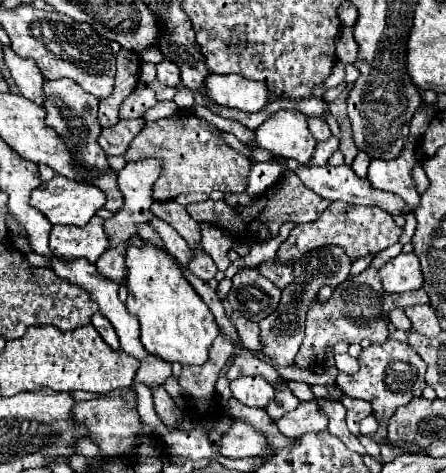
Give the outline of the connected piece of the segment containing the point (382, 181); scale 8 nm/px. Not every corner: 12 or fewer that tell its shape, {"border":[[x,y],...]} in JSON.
{"border":[[414,136],[396,159],[372,159],[373,188],[398,194],[410,207],[400,242],[412,240],[420,202],[411,171],[422,158]]}

